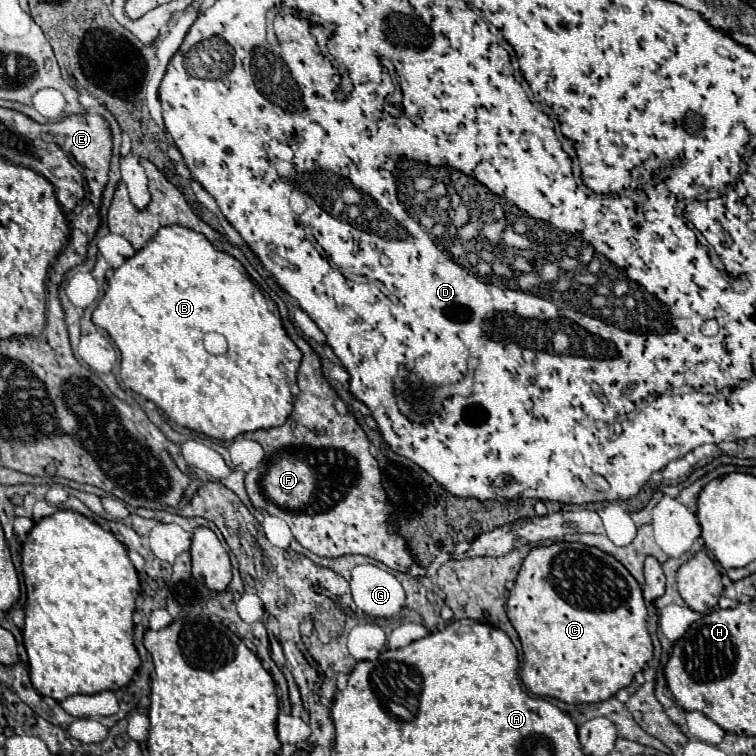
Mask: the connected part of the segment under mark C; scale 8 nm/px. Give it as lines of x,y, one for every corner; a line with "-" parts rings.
556,542
552,546
544,546
544,548
532,548
530,554
524,558
522,562
522,568
518,572
518,578
514,582
514,588
510,590
510,596
508,596
508,618
514,626
514,630
518,632
520,636
520,642
522,642
522,652
524,652
524,666
522,666
522,684
536,696
550,696
550,698
558,698
562,702
568,702
568,704
592,704
592,702
604,702
608,698
612,698
620,688
626,688
632,680
634,680
634,674
644,670
644,666
652,660
652,640
650,640
650,634
646,630
646,608
644,608
644,598
642,598
642,588
640,584
636,582
636,578
610,554
598,550
598,548
592,548
592,546
586,546
586,544
580,544
580,542

